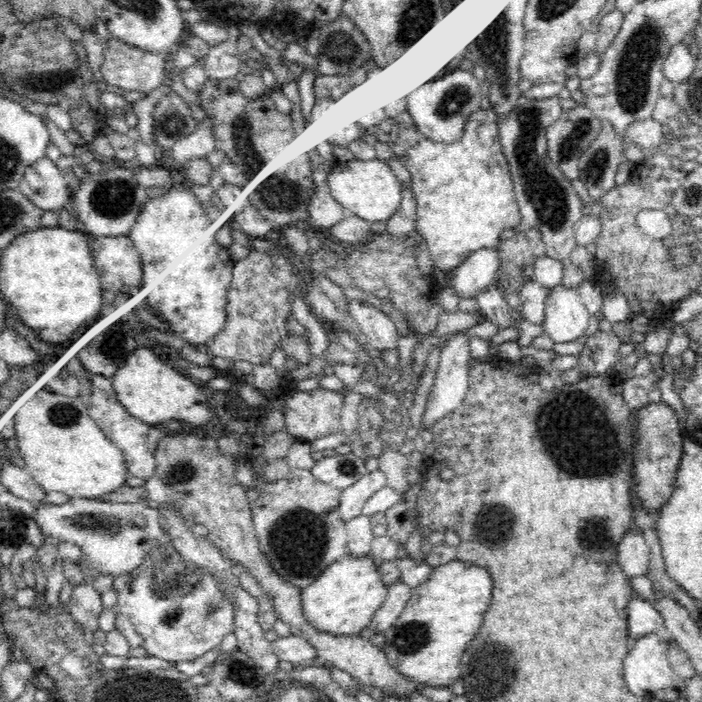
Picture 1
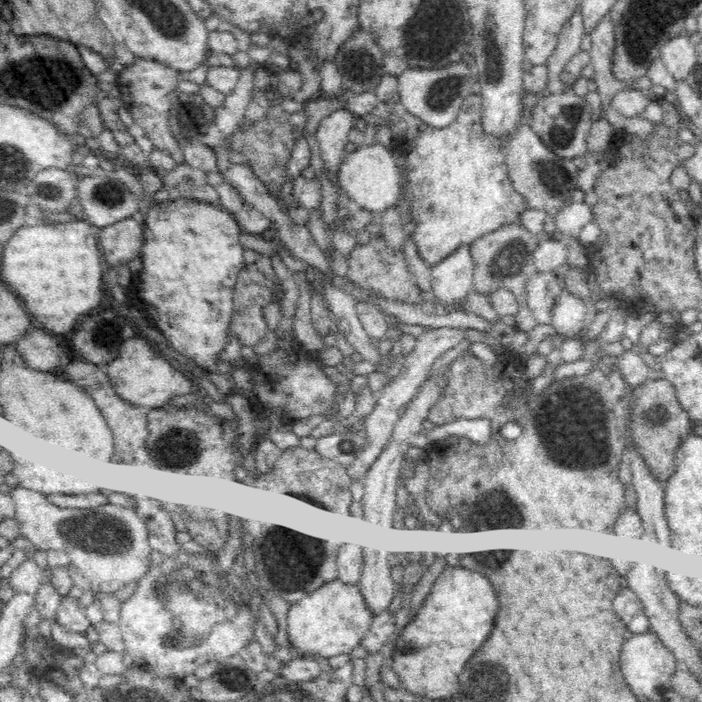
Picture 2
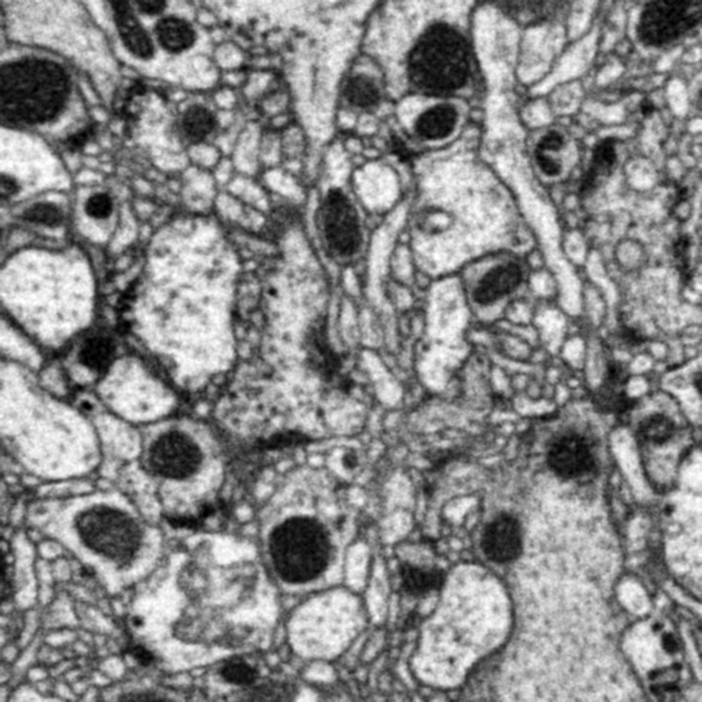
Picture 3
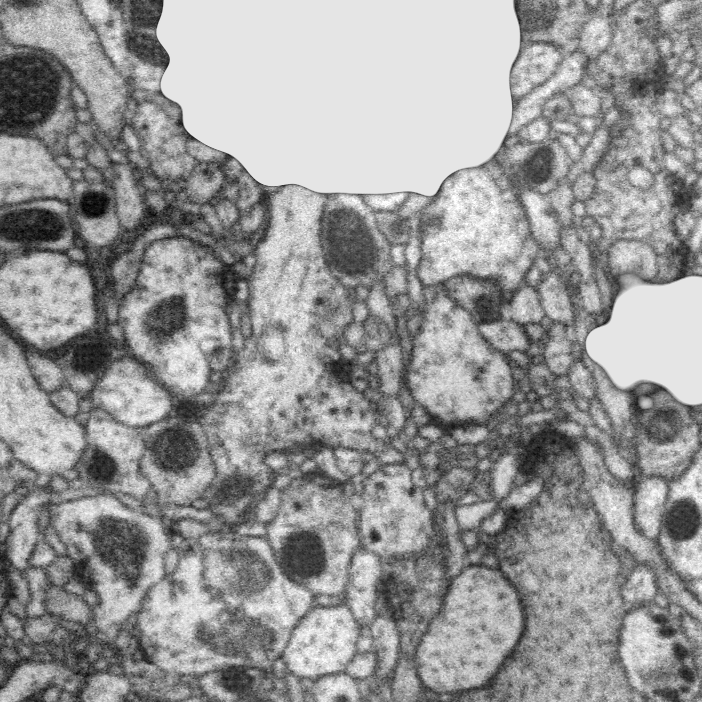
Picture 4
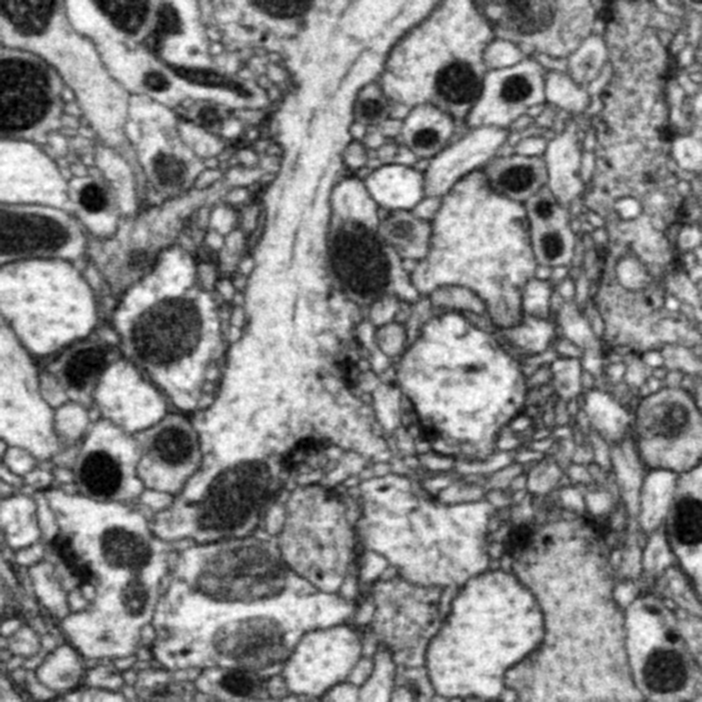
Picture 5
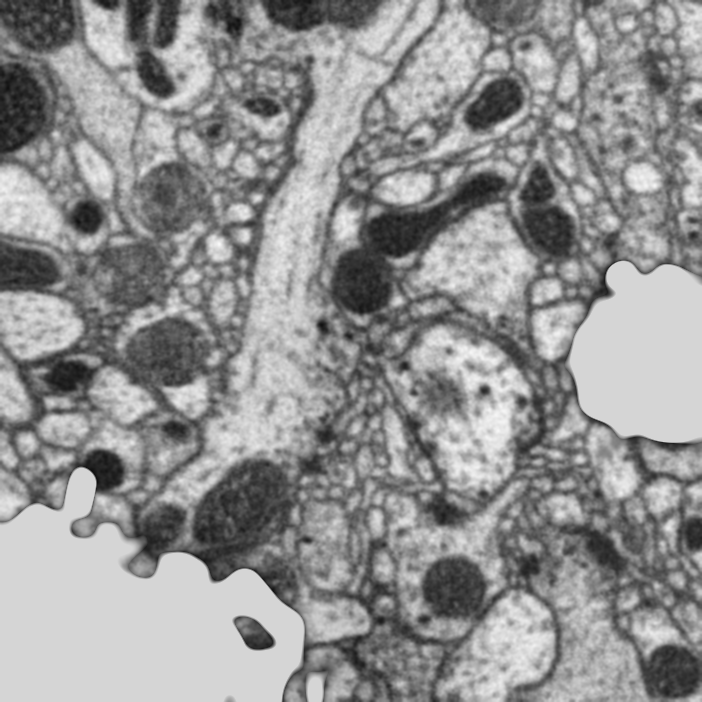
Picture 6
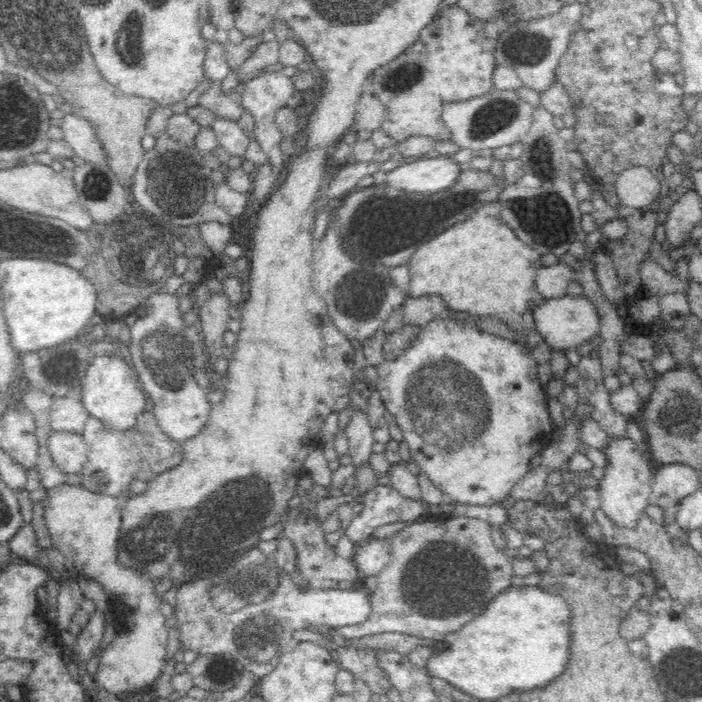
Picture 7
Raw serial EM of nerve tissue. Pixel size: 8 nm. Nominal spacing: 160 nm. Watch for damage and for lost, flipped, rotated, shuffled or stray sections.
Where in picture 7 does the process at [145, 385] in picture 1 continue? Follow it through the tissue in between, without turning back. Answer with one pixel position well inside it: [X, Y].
[110, 391]

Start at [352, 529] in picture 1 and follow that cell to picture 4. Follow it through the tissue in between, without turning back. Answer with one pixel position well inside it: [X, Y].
[365, 572]

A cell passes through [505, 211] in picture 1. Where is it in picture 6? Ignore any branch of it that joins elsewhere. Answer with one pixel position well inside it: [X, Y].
[479, 260]

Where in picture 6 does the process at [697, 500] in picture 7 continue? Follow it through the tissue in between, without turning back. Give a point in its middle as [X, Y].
[668, 529]

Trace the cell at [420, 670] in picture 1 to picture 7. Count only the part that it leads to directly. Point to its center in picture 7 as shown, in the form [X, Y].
[518, 643]

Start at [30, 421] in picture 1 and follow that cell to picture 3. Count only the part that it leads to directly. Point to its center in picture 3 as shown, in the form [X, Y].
[53, 441]

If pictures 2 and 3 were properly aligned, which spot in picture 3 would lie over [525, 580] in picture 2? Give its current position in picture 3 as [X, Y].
[527, 571]

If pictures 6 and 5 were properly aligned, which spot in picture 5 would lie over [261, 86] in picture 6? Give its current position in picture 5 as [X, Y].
[252, 74]

